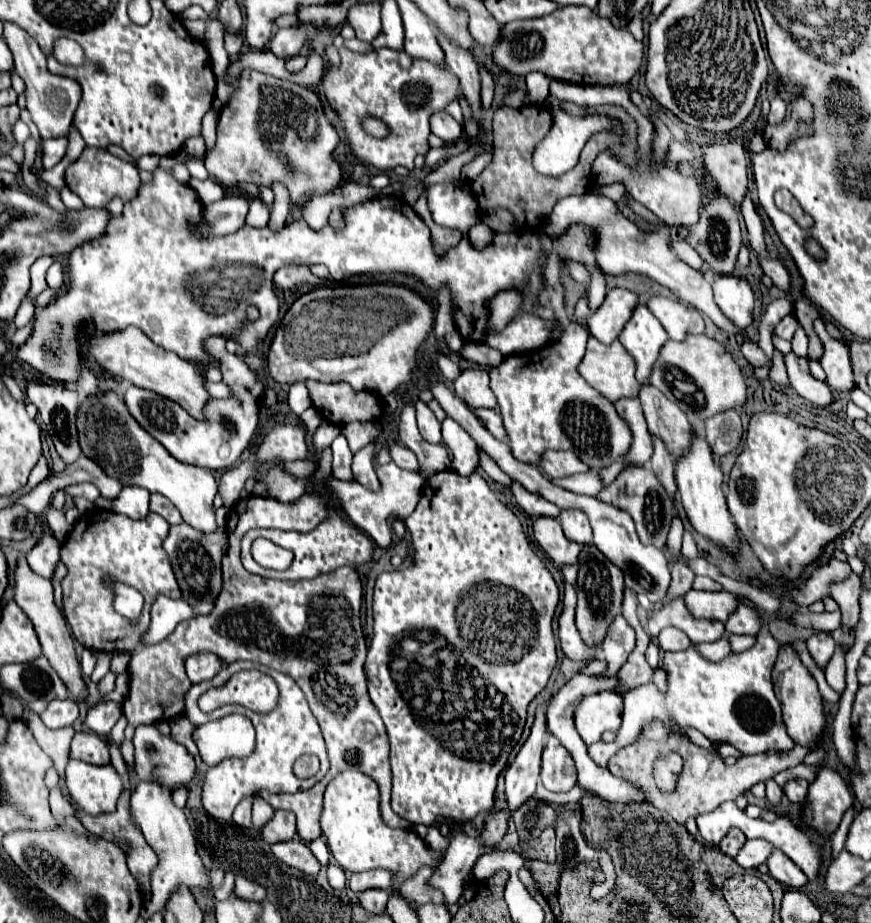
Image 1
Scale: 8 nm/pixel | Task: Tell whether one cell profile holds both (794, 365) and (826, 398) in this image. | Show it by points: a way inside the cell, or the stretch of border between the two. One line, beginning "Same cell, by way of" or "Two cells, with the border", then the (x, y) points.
Same cell, by way of (801, 379)

